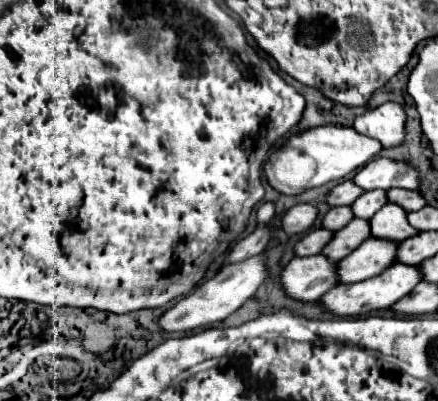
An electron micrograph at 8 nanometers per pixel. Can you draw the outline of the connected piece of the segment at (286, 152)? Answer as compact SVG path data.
M319 126L291 136L277 152L271 154L263 171L268 183L281 194L301 194L307 188L323 186L331 180L341 180L349 176L353 170L365 166L371 158L375 158L381 148L383 146L379 140L361 136L353 128Z

